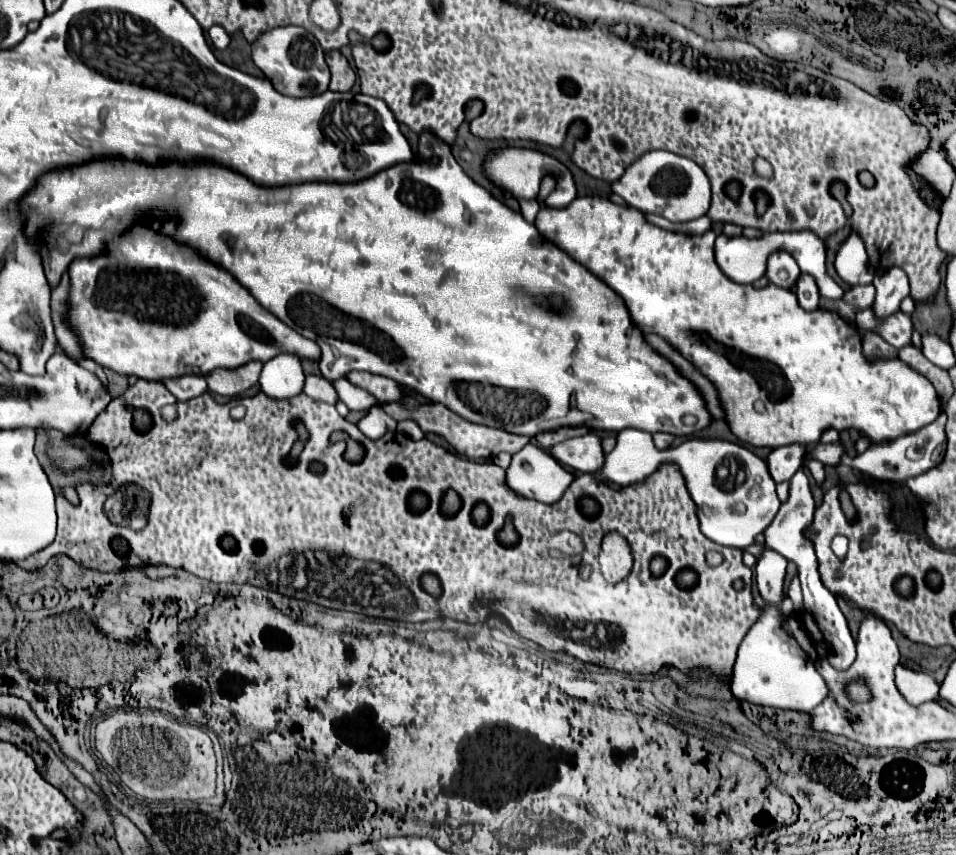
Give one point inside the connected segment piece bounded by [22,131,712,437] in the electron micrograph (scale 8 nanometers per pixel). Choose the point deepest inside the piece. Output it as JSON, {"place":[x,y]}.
{"place":[418,274]}

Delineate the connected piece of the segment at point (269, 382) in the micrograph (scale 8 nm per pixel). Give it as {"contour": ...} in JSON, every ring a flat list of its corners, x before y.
{"contour":[[276,355,270,359,260,375,262,391,272,399,288,399,302,391,304,371,296,355]]}

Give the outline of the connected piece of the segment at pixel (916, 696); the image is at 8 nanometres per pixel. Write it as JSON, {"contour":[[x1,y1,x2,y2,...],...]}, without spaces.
{"contour":[[904,665,896,667,896,687,912,705,920,705,938,697,938,683,930,673,912,671]]}

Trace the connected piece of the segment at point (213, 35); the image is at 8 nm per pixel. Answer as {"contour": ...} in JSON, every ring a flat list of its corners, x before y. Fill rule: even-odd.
{"contour":[[220,25,210,27,208,35,210,35,210,39,212,39,212,43,214,43,216,49,226,49,228,43,230,43,230,35,224,29,220,29]]}

